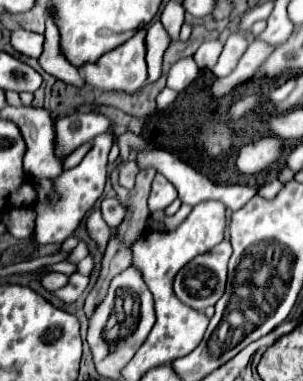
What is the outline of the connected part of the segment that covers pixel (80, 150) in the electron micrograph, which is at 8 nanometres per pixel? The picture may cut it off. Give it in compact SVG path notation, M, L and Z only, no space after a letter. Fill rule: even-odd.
M83 143L83 145L79 145L79 147L65 159L65 169L71 169L71 167L79 165L81 159L85 157L85 153L87 153L89 149L91 149L91 143Z

